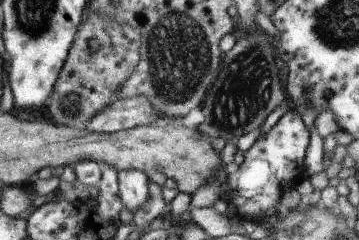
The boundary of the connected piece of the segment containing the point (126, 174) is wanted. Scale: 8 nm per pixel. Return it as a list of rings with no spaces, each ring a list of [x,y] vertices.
[[[142,170],[118,171],[119,189],[125,205],[133,213],[137,212],[150,197],[149,174]]]

